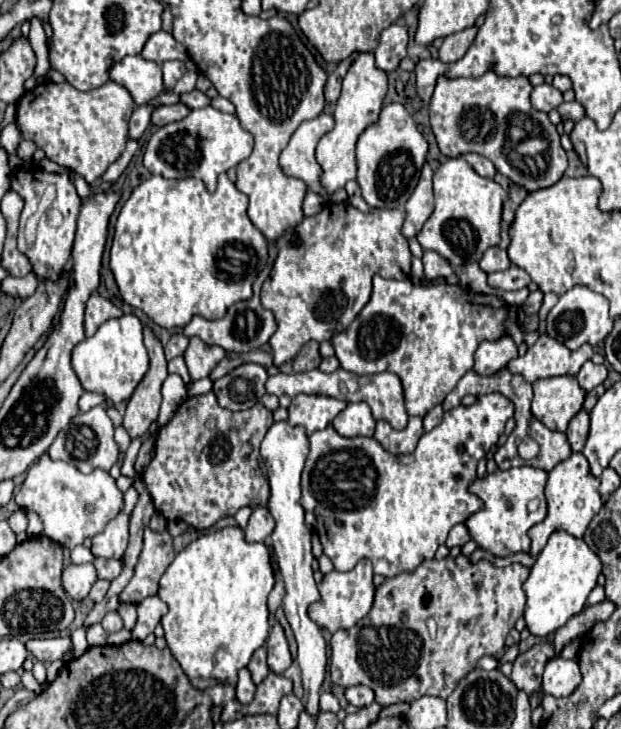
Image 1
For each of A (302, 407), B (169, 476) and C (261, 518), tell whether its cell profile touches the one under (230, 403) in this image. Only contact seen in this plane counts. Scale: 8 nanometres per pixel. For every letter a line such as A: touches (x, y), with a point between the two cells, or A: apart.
A: apart
B: touches (227, 408)
C: apart

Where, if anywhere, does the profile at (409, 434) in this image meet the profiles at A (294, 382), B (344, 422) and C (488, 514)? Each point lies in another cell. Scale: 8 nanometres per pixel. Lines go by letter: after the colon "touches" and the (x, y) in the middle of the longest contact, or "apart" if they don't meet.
A: touches (392, 426)
B: touches (375, 428)
C: apart

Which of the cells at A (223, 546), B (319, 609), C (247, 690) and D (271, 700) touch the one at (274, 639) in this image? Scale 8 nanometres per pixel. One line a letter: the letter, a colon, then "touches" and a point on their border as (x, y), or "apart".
A: touches (268, 633)
B: apart
C: apart
D: touches (276, 673)

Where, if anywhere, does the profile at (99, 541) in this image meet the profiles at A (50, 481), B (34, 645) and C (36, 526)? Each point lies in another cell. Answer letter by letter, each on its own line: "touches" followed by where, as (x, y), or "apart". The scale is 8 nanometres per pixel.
A: touches (107, 522)
B: apart
C: apart

